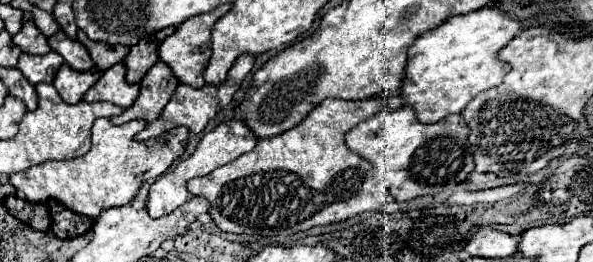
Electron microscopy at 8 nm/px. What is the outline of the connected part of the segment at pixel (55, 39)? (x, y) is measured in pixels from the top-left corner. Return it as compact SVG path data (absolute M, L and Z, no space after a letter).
M58 31L56 35L52 35L48 39L48 45L52 47L52 51L60 53L64 57L64 61L76 69L76 71L90 71L94 67L94 63L90 61L90 55L86 53L84 45L78 41L68 39L62 31Z

